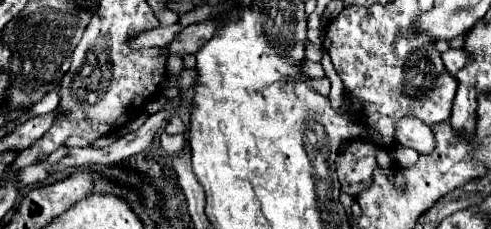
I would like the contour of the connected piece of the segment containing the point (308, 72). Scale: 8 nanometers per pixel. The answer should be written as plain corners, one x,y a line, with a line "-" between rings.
303,60
303,62
299,64
299,70
301,70
301,74
305,74
305,76
313,76
313,78
321,78
321,76
323,76
321,64
311,62
311,60

